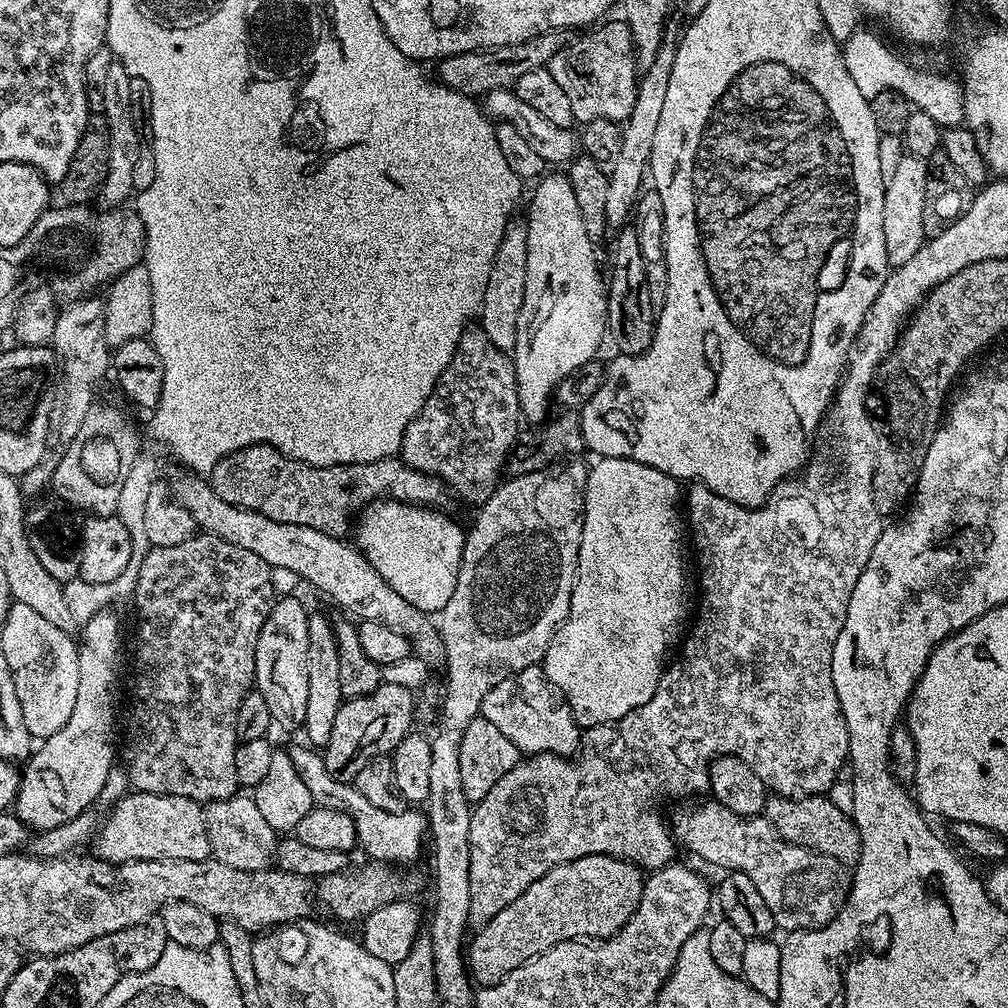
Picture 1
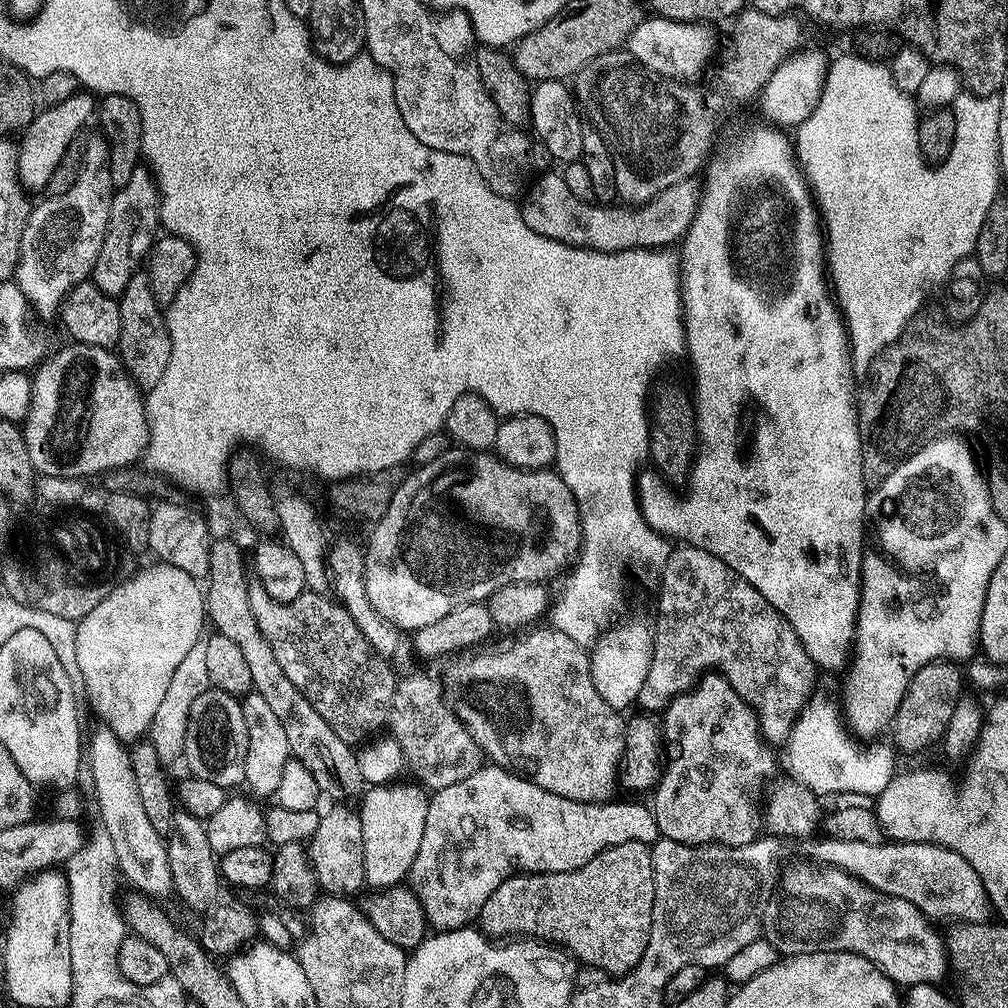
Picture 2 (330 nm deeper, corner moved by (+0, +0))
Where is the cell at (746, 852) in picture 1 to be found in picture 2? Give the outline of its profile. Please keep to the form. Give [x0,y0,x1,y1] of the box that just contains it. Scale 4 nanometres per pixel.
[762,862,949,986]

